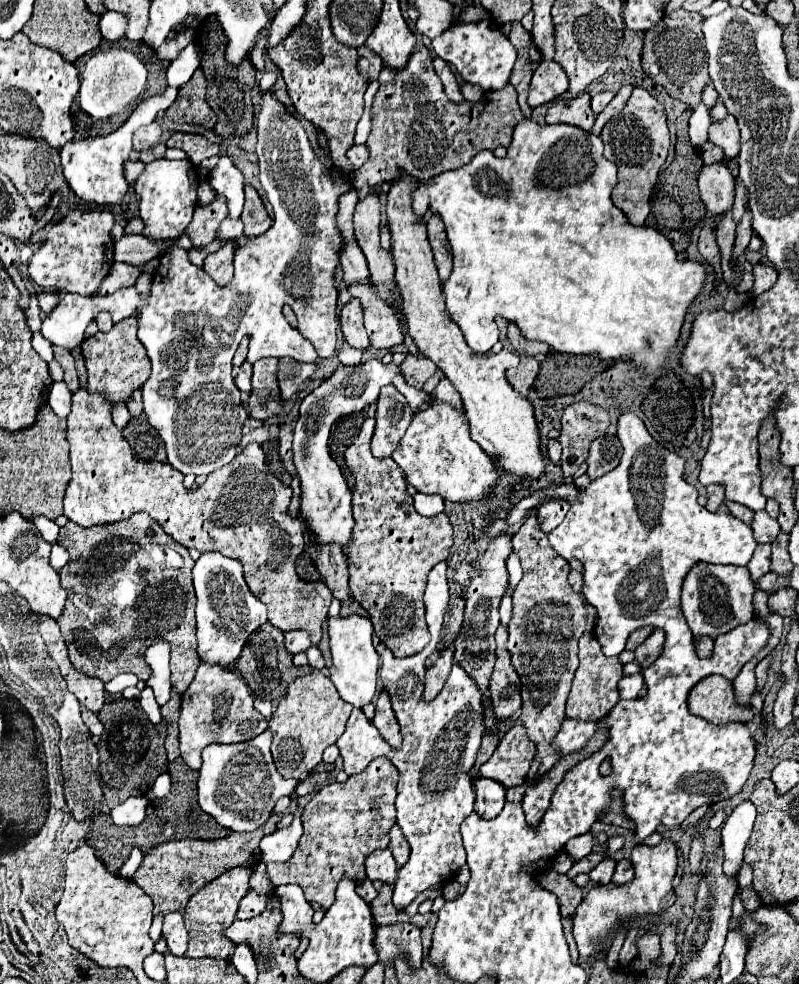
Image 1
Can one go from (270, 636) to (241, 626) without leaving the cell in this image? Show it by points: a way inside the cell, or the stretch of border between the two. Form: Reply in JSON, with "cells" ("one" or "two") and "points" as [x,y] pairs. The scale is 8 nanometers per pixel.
{"cells":"two","points":[[232,669],[235,662],[239,659],[243,646],[247,643],[249,636],[258,627],[268,622]]}

